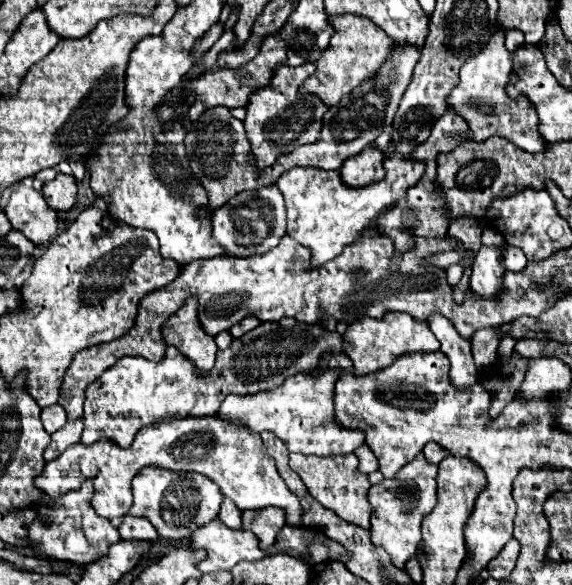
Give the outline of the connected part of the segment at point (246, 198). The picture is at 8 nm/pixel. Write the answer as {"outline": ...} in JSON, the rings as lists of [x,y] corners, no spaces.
{"outline":[[[277,185],[241,191],[213,213],[213,237],[231,257],[251,257],[273,249],[285,235],[285,201]]]}

